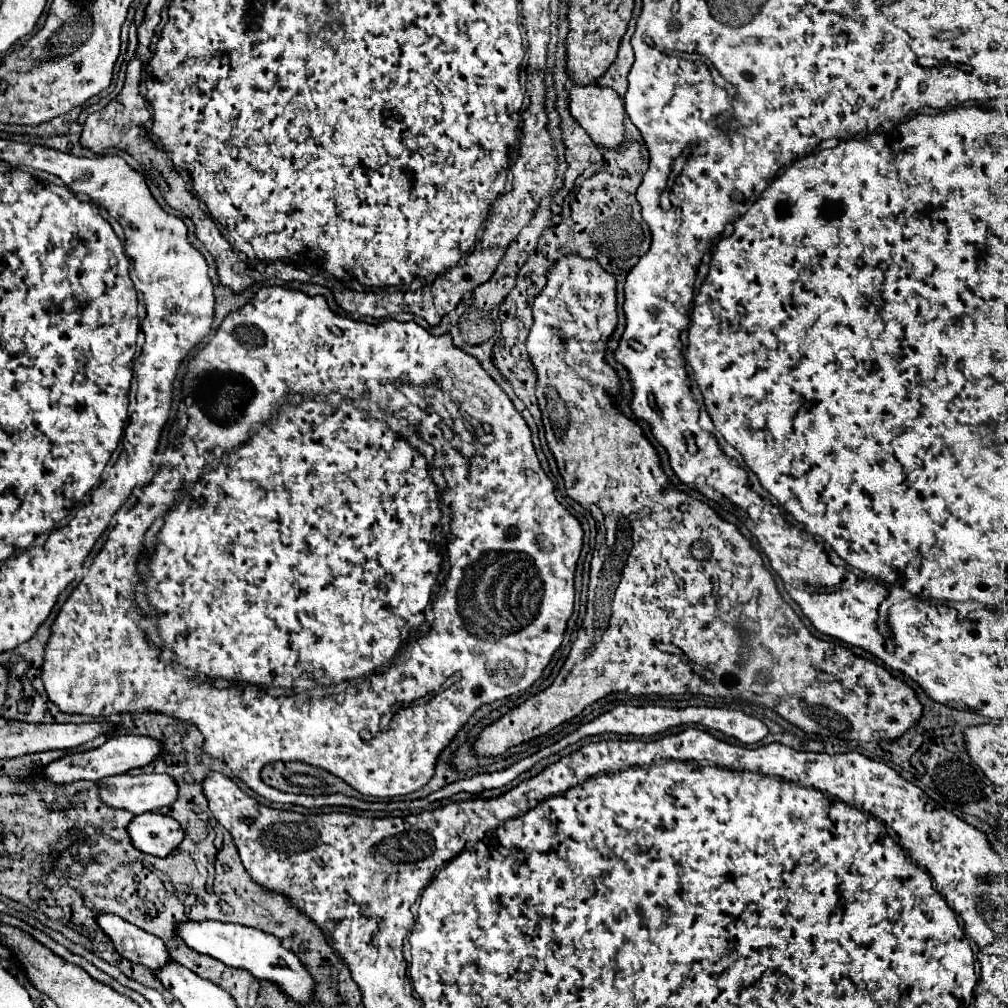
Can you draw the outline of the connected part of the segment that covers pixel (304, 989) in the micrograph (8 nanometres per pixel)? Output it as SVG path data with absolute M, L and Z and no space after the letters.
M187 920L187 922L181 922L179 926L175 926L175 934L189 948L193 948L199 954L207 954L215 960L221 960L227 966L243 968L259 980L271 980L271 982L279 984L283 988L283 992L287 992L287 996L291 996L297 1002L309 1002L309 998L311 998L315 982L309 976L309 972L305 970L305 966L299 964L297 956L291 950L281 946L281 940L277 940L271 934L265 934L263 930L249 928L243 924L215 922L215 920L203 920L203 922Z

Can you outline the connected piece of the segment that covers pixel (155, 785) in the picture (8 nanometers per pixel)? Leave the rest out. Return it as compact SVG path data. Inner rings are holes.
M141 774L141 776L109 776L97 782L99 798L105 806L115 810L129 810L139 816L145 812L157 812L163 806L173 804L177 796L177 784L169 776Z

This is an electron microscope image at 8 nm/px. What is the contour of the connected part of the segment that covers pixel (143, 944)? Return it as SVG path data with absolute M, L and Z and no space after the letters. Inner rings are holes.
M99 914L95 920L99 928L111 938L115 950L129 962L143 964L151 970L157 970L161 968L161 964L169 962L165 944L157 936L125 922L115 914Z

